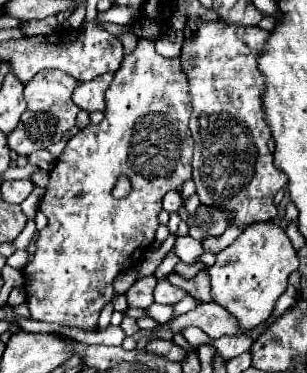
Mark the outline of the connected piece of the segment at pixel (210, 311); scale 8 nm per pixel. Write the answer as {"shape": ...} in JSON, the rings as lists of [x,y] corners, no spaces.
{"shape":[[[207,302],[199,304],[199,310],[191,310],[187,314],[181,314],[169,322],[169,328],[173,334],[181,332],[187,326],[199,326],[211,340],[217,340],[221,336],[239,336],[243,334],[241,328],[237,326],[237,320],[227,314],[223,306],[217,302]]]}

